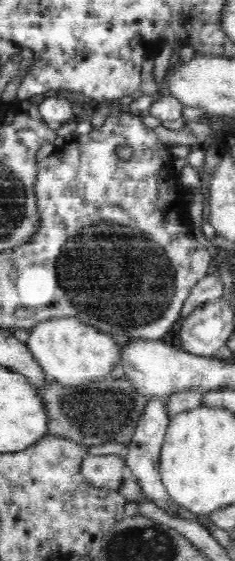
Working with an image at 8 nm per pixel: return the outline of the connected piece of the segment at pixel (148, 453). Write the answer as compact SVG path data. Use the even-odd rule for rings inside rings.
M149 398L149 404L146 406L140 423L135 429L134 439L125 452L125 460L128 467L130 467L130 471L132 471L132 479L136 482L138 490L142 492L142 496L146 497L148 502L154 502L156 507L170 518L186 520L178 515L178 505L172 501L172 498L166 492L166 488L164 488L164 484L160 482L159 459L164 435L169 424L162 401L164 401L164 398Z

